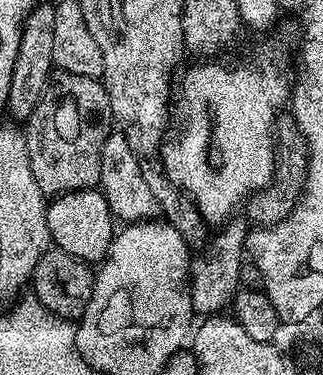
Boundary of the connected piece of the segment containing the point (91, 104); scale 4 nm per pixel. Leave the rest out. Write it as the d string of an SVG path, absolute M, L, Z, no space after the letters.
M54 71L38 104L27 117L25 134L31 170L41 191L60 194L81 188L96 189L101 182L101 152L110 139L109 127L114 124L109 96L100 79Z

